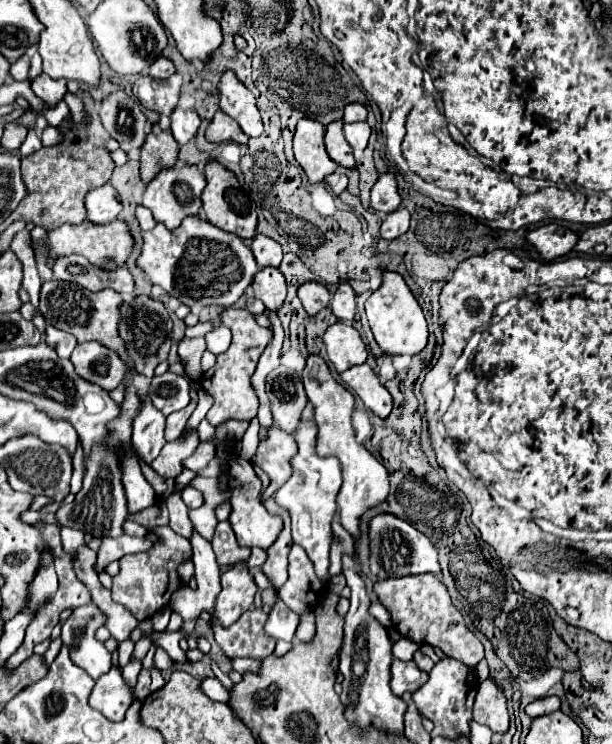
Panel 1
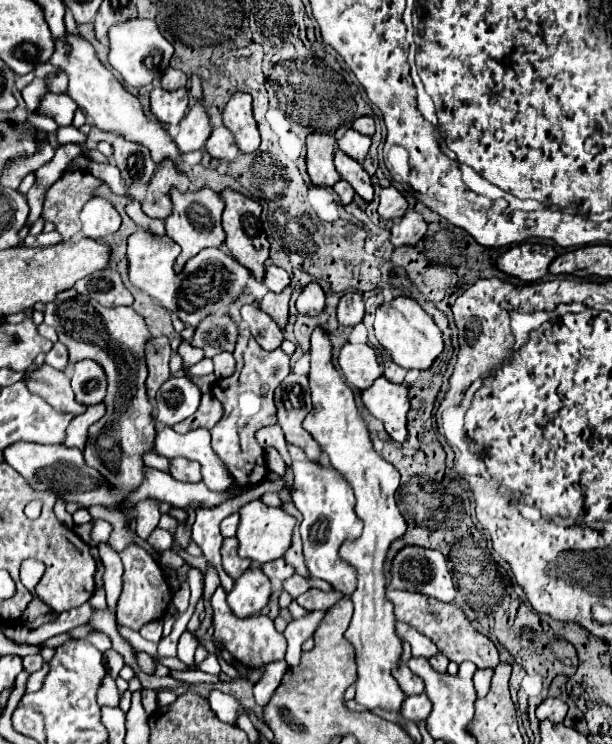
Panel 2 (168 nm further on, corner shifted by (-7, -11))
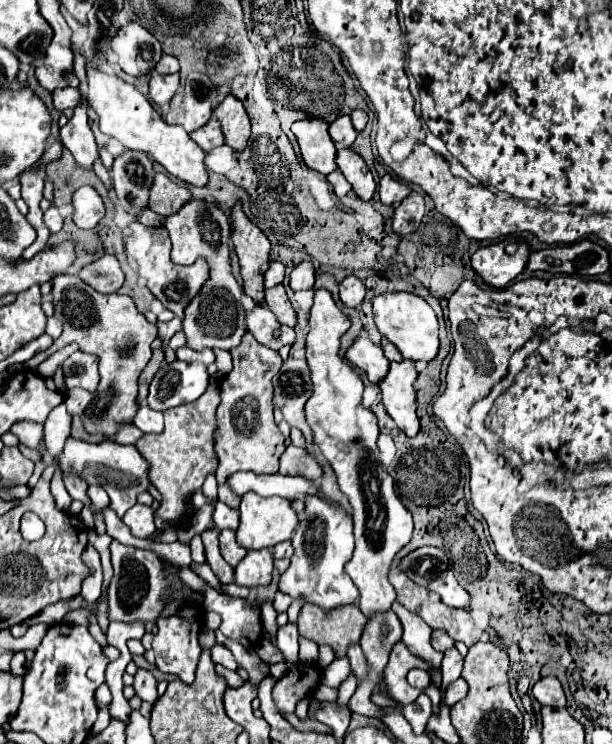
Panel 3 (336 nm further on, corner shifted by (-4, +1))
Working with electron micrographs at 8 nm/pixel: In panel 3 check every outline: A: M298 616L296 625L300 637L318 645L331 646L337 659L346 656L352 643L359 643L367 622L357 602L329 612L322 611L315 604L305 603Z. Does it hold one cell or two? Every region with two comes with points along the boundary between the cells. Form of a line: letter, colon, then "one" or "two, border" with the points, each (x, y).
A: one

